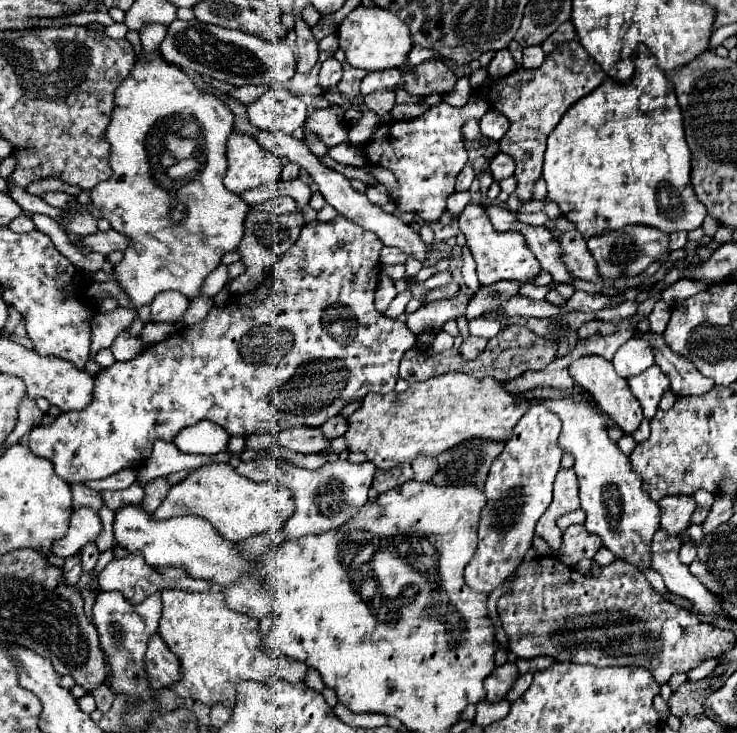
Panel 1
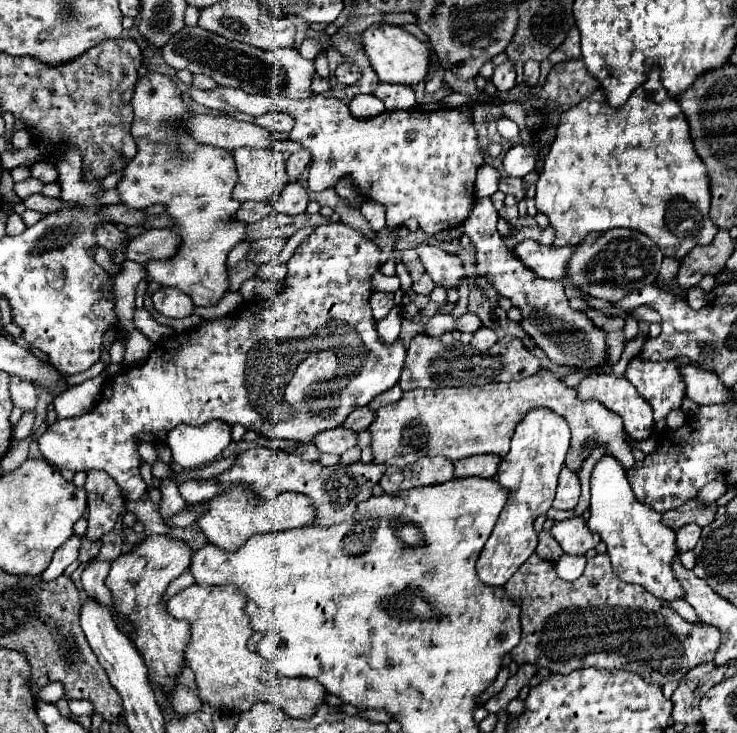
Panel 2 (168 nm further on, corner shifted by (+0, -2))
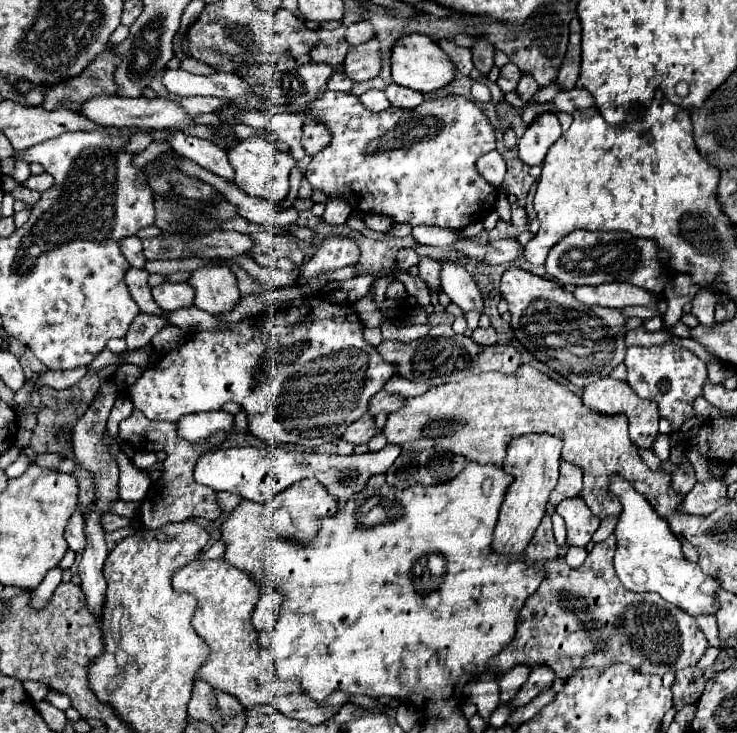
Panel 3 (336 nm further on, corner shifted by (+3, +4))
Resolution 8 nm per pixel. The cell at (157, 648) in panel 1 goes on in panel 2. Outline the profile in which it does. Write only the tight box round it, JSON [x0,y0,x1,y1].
[168,667,204,715]

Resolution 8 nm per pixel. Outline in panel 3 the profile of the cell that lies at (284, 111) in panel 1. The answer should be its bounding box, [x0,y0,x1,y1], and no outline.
[267,113,305,161]

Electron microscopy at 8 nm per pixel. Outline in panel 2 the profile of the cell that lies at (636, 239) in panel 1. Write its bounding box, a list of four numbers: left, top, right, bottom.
[566,229,662,303]

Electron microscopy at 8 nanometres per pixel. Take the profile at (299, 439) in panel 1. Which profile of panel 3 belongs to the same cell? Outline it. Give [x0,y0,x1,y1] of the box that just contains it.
[341,413,377,445]

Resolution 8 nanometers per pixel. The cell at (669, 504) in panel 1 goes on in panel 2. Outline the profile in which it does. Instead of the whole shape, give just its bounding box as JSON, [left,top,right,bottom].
[662,499,718,531]

